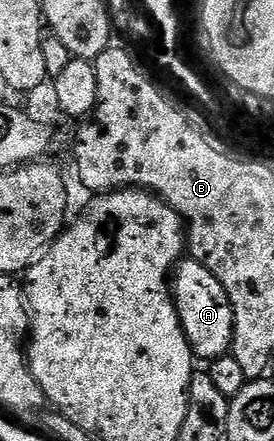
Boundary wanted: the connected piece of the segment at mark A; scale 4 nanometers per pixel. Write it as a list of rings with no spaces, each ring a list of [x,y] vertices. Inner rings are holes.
[[[183,259],[174,267],[170,292],[174,295],[174,306],[195,358],[199,362],[209,363],[227,356],[234,342],[234,312],[232,299],[228,299],[228,291],[224,291],[220,279],[216,279],[204,263]]]

